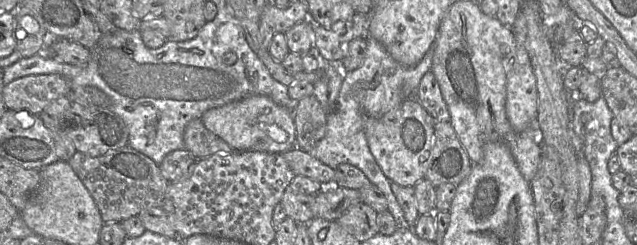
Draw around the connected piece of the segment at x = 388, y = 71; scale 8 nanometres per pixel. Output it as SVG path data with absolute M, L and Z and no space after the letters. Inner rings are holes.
M367 33L367 50L361 65L353 71L344 72L344 78L337 100L337 109L327 114L325 136L309 152L322 163L336 169L340 164L348 163L359 168L384 194L388 210L394 216L397 228L412 226L405 219L403 210L391 188L390 179L384 174L372 154L364 128L364 114L381 117L398 107L405 99L414 99L422 77L431 70L434 55L434 43L424 57L414 66L404 66L395 61L385 47Z

